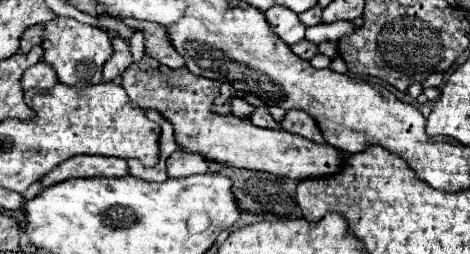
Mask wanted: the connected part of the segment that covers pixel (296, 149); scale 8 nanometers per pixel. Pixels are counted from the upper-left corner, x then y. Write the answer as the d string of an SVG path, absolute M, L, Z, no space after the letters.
M145 53L141 61L131 65L131 77L125 81L129 81L123 83L127 87L129 99L145 111L155 109L159 115L163 115L175 129L175 141L179 149L187 153L199 153L217 163L253 171L269 171L273 175L297 181L309 179L313 175L333 175L341 167L341 155L329 143L317 145L283 129L263 129L255 127L249 119L235 119L235 115L219 115L211 111L221 83L215 83L215 79L203 79L201 75L191 75L187 67L163 67Z

